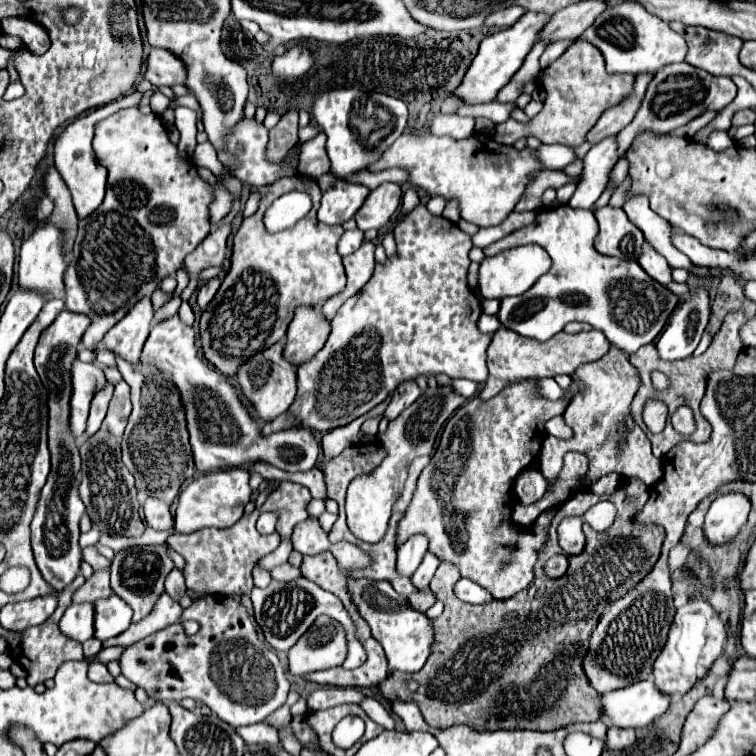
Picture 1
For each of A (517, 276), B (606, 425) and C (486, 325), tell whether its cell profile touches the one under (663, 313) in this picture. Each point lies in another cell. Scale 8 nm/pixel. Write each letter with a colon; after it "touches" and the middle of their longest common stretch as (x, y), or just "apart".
A: touches (539, 277)
B: touches (620, 349)
C: touches (498, 320)

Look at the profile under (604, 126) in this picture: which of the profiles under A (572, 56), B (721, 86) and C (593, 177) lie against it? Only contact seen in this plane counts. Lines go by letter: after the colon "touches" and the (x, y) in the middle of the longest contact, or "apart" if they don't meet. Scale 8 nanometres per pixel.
A: touches (611, 107)
B: touches (638, 108)
C: touches (604, 137)

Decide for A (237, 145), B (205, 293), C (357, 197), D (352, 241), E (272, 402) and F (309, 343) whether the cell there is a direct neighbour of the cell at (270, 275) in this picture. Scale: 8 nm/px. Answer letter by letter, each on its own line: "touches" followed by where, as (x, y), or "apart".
A: touches (276, 180)
B: touches (214, 296)
C: touches (319, 206)
D: touches (337, 245)
E: touches (256, 353)
F: touches (293, 315)

